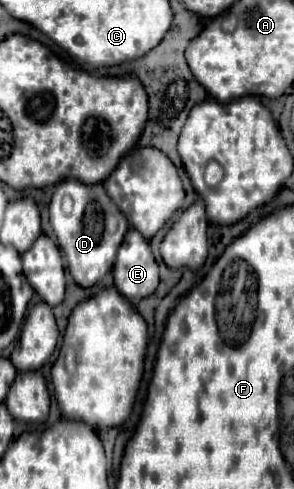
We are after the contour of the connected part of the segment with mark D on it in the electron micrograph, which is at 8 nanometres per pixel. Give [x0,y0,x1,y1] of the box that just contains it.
[50,179,130,287]

